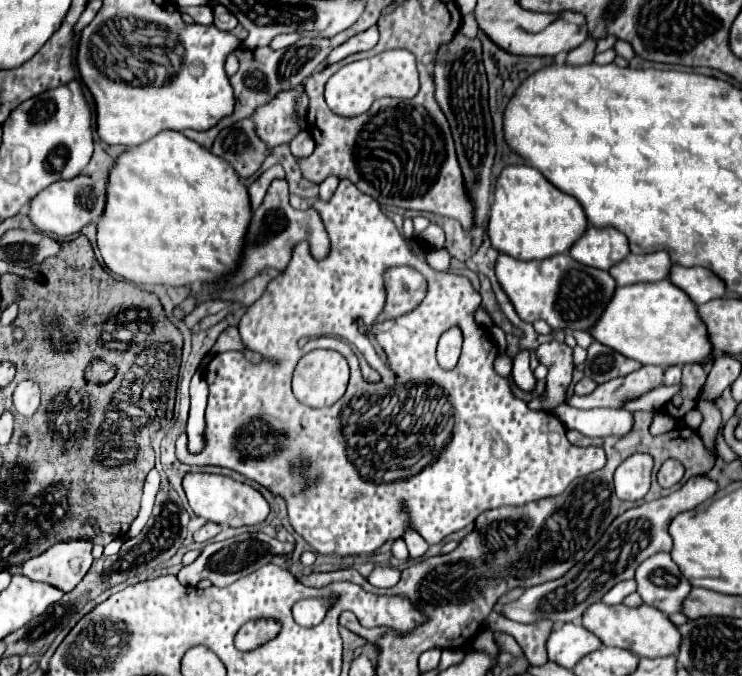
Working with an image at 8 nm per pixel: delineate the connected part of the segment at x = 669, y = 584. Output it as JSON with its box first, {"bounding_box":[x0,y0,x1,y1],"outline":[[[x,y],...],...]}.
{"bounding_box":[634,554,692,614],"outline":[[[654,554],[636,568],[634,576],[638,594],[644,604],[658,608],[664,614],[682,610],[682,600],[692,590],[690,582],[682,576],[670,554]]]}

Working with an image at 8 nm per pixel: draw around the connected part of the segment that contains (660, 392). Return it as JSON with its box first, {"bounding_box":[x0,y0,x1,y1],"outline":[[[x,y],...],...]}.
{"bounding_box":[624,385,679,412],"outline":[[[679,385],[660,386],[660,388],[654,388],[650,394],[638,396],[636,400],[628,400],[628,404],[624,404],[624,408],[630,410],[630,412],[636,412],[636,410],[660,410],[672,396],[679,392]]]}

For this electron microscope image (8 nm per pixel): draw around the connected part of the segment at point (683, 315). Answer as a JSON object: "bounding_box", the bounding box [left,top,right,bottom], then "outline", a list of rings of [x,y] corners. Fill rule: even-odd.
{"bounding_box":[590,280,712,366],"outline":[[[660,280],[656,284],[618,286],[590,334],[600,344],[606,344],[608,348],[642,364],[684,366],[702,362],[712,352],[712,344],[708,344],[708,334],[700,322],[696,304],[692,304],[692,300],[688,300],[688,296],[668,280]]]}

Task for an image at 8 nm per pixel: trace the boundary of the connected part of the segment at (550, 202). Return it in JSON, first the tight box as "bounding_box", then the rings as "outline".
{"bounding_box":[488,164,588,260],"outline":[[[526,164],[506,166],[496,178],[494,200],[488,216],[488,236],[492,246],[520,260],[542,260],[568,252],[570,246],[586,232],[588,220],[574,200],[552,186],[536,168]]]}

